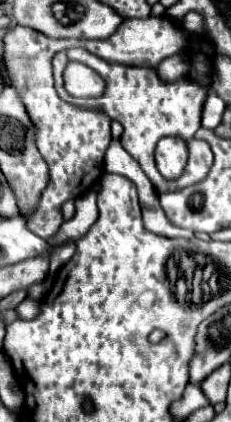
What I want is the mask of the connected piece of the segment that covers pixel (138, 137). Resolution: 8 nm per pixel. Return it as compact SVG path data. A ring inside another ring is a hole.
M77 49L73 53L61 51L61 62L54 61L53 63L53 77L55 89L63 101L67 101L75 107L101 111L101 113L109 115L113 121L119 121L123 125L121 145L125 147L125 151L129 151L139 161L141 169L153 181L157 191L167 193L167 191L177 191L177 189L189 187L193 183L199 183L209 173L209 167L213 165L213 151L207 141L187 143L189 145L189 163L179 179L173 179L173 181L165 179L157 171L157 165L155 165L155 145L161 137L171 135L171 137L181 137L185 141L191 141L195 131L201 127L201 113L203 113L205 99L207 99L207 91L197 81L183 77L179 81L167 81L167 85L165 85L165 81L157 75L157 69L105 63L103 59L82 49ZM71 61L79 61L79 63L91 67L93 71L97 71L105 79L107 89L105 89L105 95L99 99L99 103L77 103L77 99L65 91L63 70ZM111 97L117 97L117 99L111 99Z

